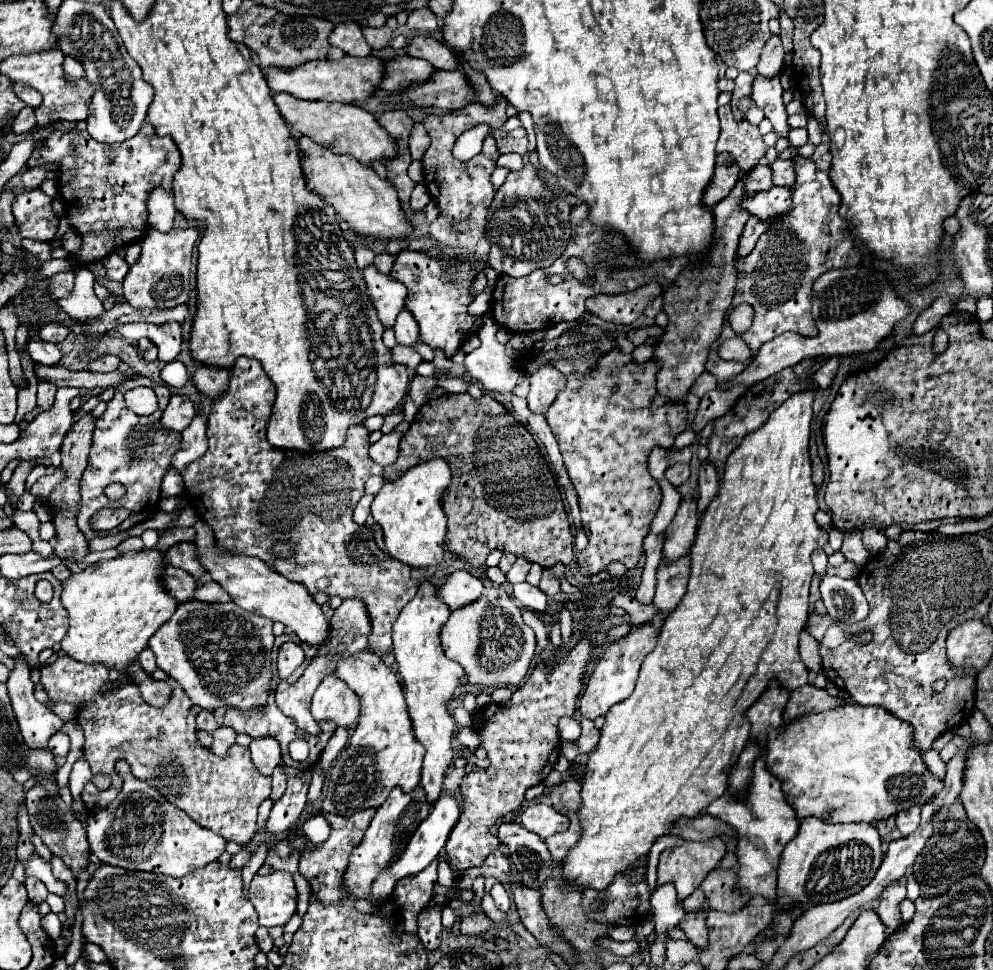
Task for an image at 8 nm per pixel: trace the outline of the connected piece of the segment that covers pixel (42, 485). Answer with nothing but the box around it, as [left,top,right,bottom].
[31,468,65,500]

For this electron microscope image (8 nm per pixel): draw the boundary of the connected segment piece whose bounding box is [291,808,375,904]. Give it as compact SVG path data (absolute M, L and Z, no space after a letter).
M367 808L365 812L357 812L353 816L333 816L333 814L325 814L327 822L331 824L331 836L323 842L323 844L317 844L317 850L315 852L309 852L305 848L305 836L303 832L299 832L297 840L293 842L291 848L297 848L301 850L301 860L299 860L299 872L307 878L307 882L311 884L311 892L315 894L315 898L321 902L321 904L339 904L341 900L347 900L349 892L345 888L345 868L347 868L347 862L349 862L349 856L353 852L353 848L361 842L371 818L375 816L375 808Z

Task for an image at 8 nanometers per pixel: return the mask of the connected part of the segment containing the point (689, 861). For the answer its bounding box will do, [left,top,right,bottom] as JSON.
[657,836,725,902]

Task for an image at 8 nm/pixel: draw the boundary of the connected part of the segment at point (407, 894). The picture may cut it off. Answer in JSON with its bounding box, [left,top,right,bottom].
[393,860,437,934]

